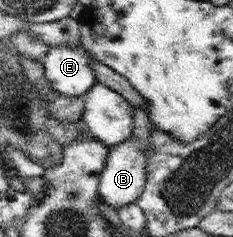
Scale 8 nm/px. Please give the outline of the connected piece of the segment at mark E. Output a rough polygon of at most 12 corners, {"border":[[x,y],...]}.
{"border":[[79,41],[43,57],[57,92],[84,97],[95,84],[90,52]]}

